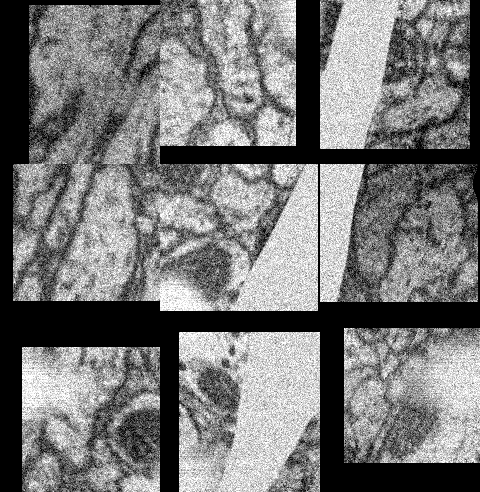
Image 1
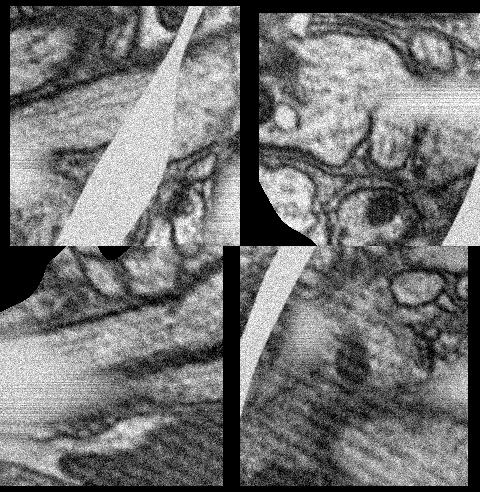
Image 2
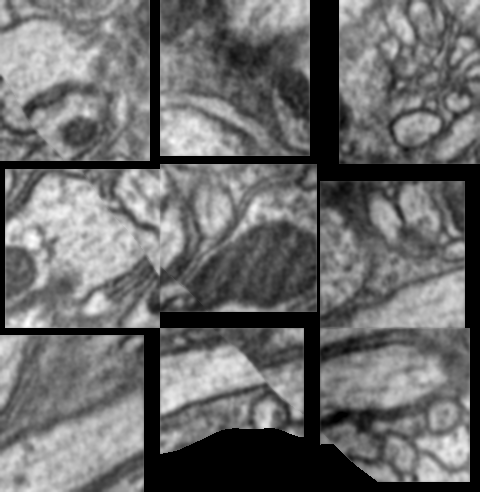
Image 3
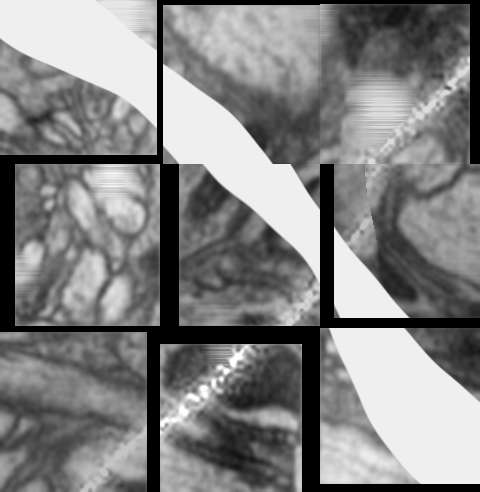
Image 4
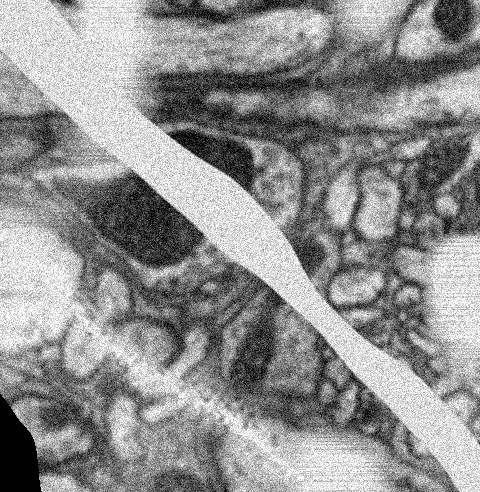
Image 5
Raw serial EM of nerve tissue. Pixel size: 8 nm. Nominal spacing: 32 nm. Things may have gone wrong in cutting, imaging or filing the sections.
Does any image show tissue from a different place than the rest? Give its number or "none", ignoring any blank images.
1

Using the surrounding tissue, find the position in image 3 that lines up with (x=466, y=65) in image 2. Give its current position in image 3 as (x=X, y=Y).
(x=237, y=186)

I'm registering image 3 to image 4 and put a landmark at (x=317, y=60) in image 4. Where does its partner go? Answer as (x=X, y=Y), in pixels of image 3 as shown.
(x=230, y=15)

